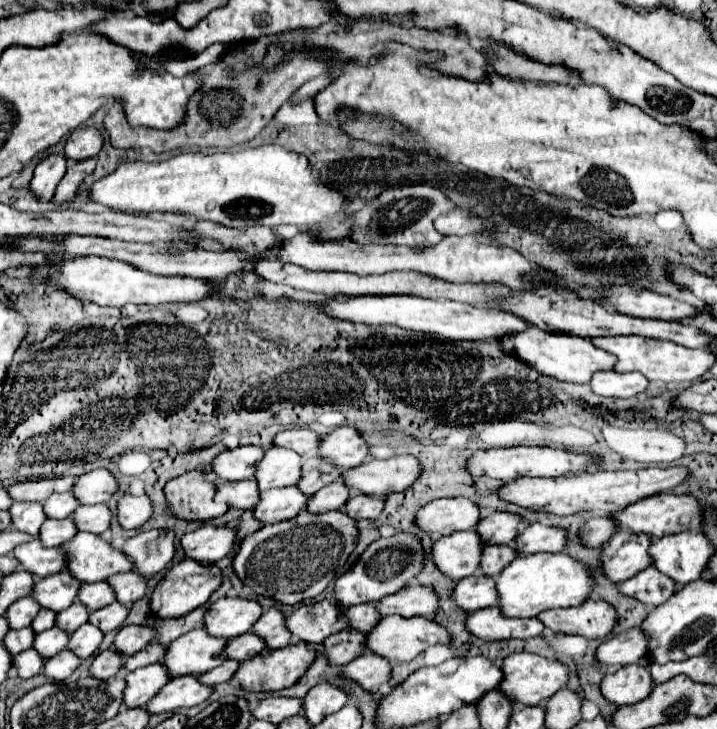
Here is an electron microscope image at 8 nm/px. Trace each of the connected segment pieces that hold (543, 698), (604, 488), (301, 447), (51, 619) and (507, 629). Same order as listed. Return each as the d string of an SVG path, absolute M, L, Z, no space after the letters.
M520 652L520 654L508 656L502 664L502 670L506 674L506 680L500 684L500 690L506 696L510 696L514 706L546 704L550 700L550 696L554 696L560 688L564 688L568 678L570 678L570 670L564 662L548 660L548 658L542 658L538 654L530 654L530 652Z
M670 466L670 468L642 468L630 472L584 472L574 476L558 476L558 478L522 478L500 488L500 496L506 502L520 504L524 508L544 510L558 516L578 514L578 512L596 512L600 516L610 516L622 512L628 504L636 500L644 500L644 496L658 496L660 492L668 492L688 480L692 472L688 468Z
M294 428L294 430L278 432L274 438L274 444L296 450L298 454L308 454L308 452L318 450L316 444L320 444L320 436L306 428Z
M42 608L32 622L32 628L34 628L34 632L44 632L44 630L52 628L54 624L56 624L56 612L52 612L48 608Z
M488 606L468 616L466 628L482 640L508 640L508 638L540 636L546 626L540 624L538 618L508 620L508 616L500 616L500 608Z

